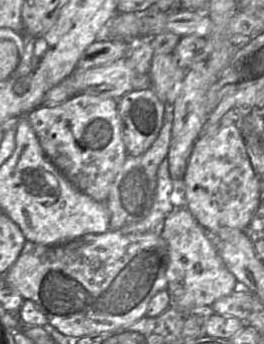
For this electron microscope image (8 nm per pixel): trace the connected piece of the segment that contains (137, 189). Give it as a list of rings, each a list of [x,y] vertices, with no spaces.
[[[168,106],[163,126],[151,147],[141,155],[127,155],[105,201],[110,212],[110,229],[120,230],[128,224],[142,221],[150,213],[156,192],[158,167],[167,158],[170,149],[173,120],[172,108]]]

